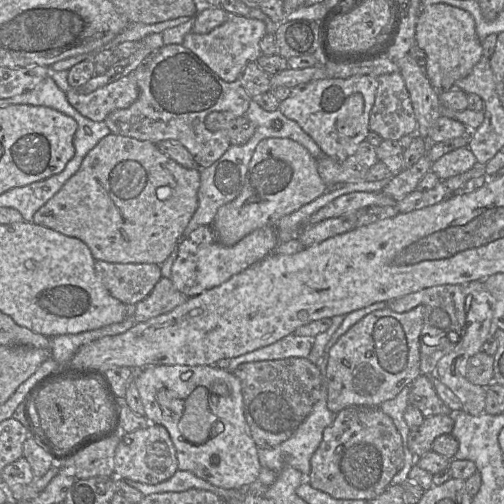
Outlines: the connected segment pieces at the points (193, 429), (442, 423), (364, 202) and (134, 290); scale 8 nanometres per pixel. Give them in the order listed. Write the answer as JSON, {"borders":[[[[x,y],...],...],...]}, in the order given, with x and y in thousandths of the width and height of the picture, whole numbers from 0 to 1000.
{"borders":[[[[393,766],[365,798],[365,817],[353,847],[381,881],[403,881],[421,867],[421,843],[429,837],[429,825],[415,808],[421,786],[407,768]]],[[[901,821],[845,827],[839,839],[829,849],[817,851],[810,863],[813,895],[827,909],[857,895],[861,873],[873,863],[897,861],[901,841]]],[[[704,379],[681,385],[617,427],[607,446],[623,446],[639,437],[708,423],[742,407],[768,407],[786,403],[786,397],[750,381]]],[[[188,518],[188,538],[218,583],[258,613],[288,593],[321,550],[313,524]]]]}

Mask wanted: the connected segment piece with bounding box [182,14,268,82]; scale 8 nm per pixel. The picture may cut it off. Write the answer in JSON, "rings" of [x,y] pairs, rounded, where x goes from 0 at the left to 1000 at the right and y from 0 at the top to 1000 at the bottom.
{"rings":[[[454,28],[440,50],[411,67],[383,62],[369,67],[361,89],[385,103],[446,163],[472,159],[476,147],[496,123],[510,123],[520,109],[516,81],[532,63],[532,50],[514,38]]]}

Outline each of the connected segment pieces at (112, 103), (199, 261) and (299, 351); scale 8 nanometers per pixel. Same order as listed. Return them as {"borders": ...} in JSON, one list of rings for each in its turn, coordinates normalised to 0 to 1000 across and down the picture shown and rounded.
{"borders":[[[[262,143],[175,187],[143,173],[129,185],[137,204],[165,230],[206,240],[220,222],[260,210],[276,190],[276,173]]],[[[548,444],[504,456],[460,488],[440,486],[419,448],[397,448],[365,468],[351,486],[351,510],[339,530],[337,556],[345,569],[383,589],[438,565],[540,502],[552,486]]],[[[579,661],[542,683],[460,710],[452,734],[462,738],[470,726],[486,718],[550,714],[573,708],[611,710],[621,683],[623,671]]]]}

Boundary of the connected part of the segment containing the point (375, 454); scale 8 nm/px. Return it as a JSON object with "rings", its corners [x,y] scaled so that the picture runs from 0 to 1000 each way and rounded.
{"rings":[[[694,806],[667,819],[667,827],[659,841],[645,849],[639,875],[617,907],[617,931],[613,938],[615,962],[635,974],[641,974],[665,990],[706,990],[736,992],[752,984],[762,972],[778,960],[780,946],[798,931],[802,921],[802,893],[798,869],[788,853],[780,833],[766,823],[754,808],[748,806]]]}

